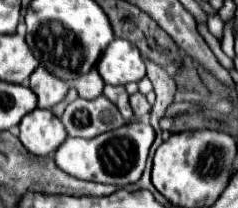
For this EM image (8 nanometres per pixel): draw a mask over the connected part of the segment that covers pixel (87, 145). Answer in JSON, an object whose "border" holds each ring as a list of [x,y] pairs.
{"border":[[[139,121],[97,135],[95,139],[67,137],[63,145],[55,151],[55,163],[61,171],[65,171],[75,179],[127,185],[127,183],[135,183],[141,177],[153,139],[155,139],[153,127],[149,123],[139,123]]]}

